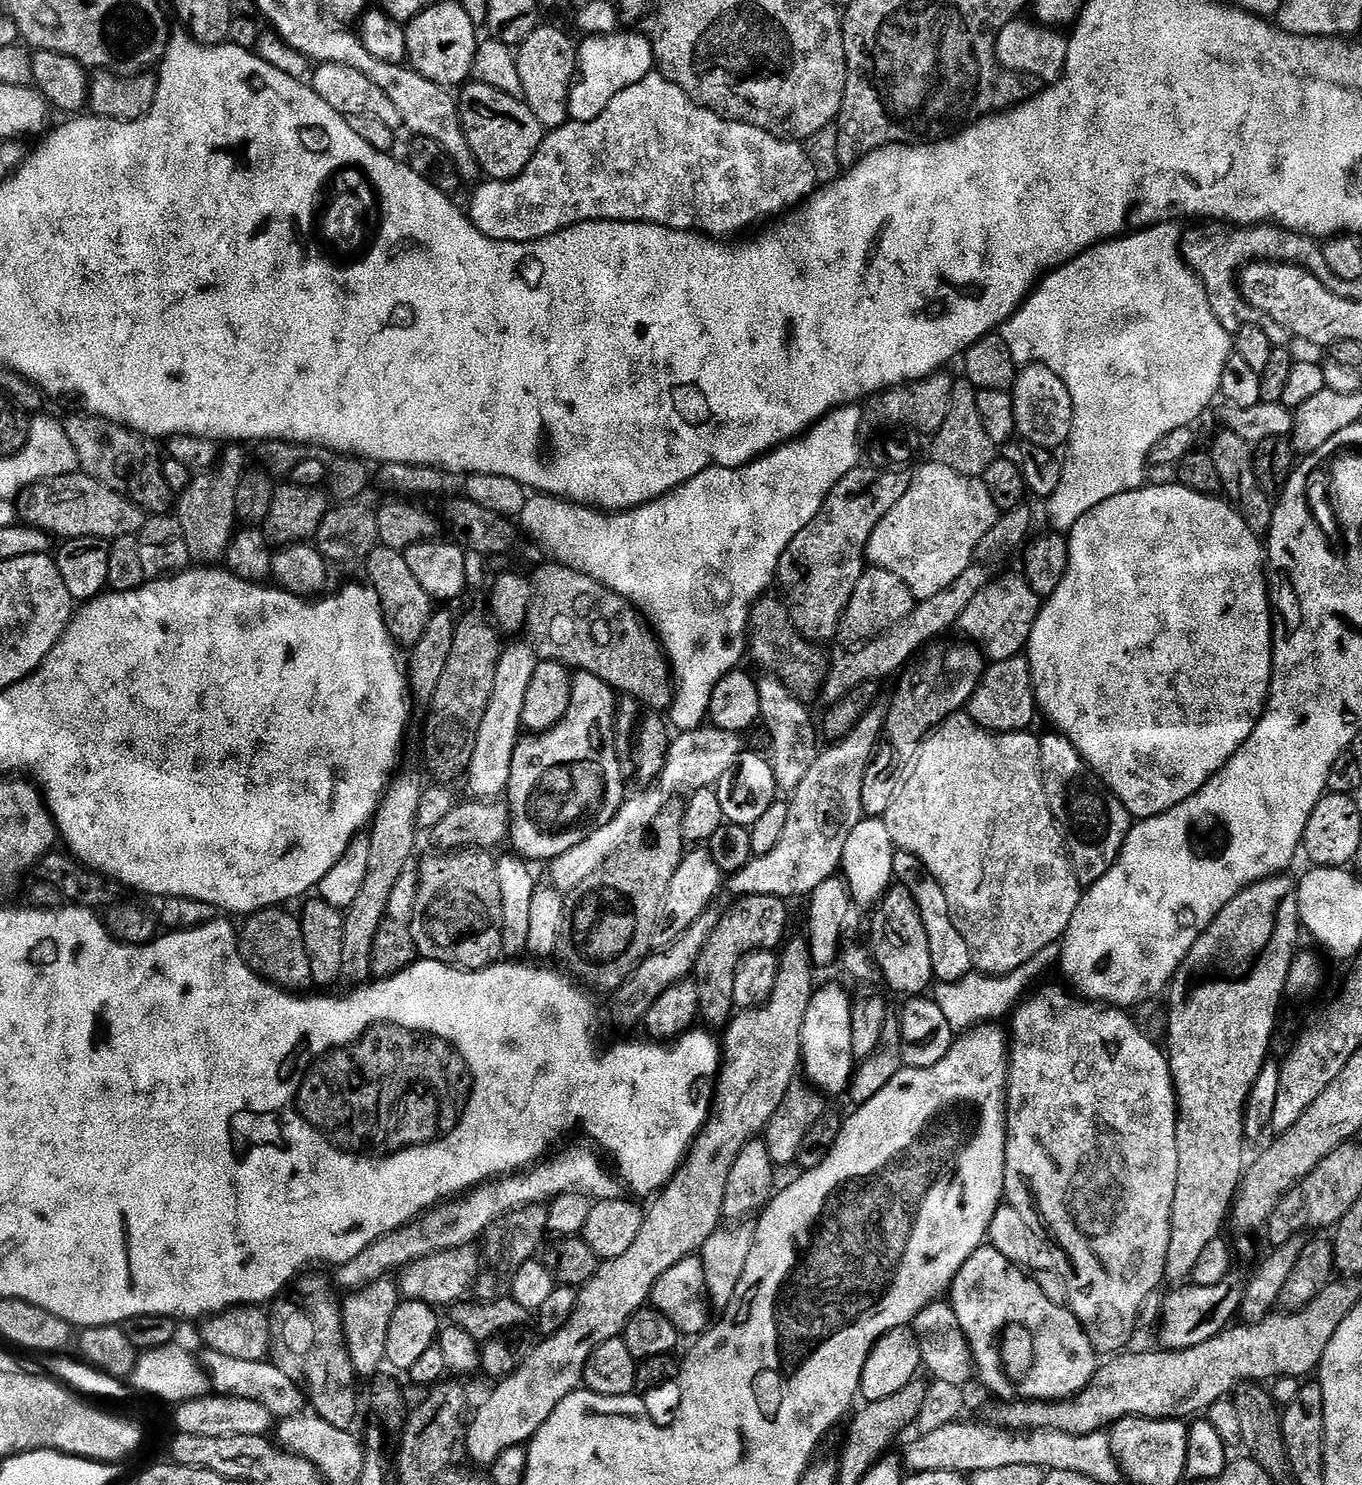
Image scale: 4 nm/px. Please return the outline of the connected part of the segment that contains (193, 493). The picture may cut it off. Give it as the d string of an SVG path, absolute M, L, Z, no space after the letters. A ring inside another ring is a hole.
M243 445L225 447L218 470L197 475L185 492L179 493L174 516L179 520L191 559L200 566L216 566L228 555L228 546L238 528L234 494L246 471Z

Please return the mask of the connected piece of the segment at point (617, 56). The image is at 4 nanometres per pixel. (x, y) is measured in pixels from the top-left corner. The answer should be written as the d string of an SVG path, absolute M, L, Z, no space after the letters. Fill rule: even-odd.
M640 34L589 35L578 48L578 76L580 82L572 87L568 100L569 117L574 121L593 121L624 89L628 89L649 75L655 67L651 39Z

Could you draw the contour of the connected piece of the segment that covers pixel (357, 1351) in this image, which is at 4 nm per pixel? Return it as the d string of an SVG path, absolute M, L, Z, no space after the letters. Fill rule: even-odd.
M383 1276L351 1291L347 1296L349 1297L344 1298L341 1305L344 1336L347 1339L351 1364L357 1375L364 1378L372 1375L387 1359L385 1354L387 1331L390 1330L390 1321L394 1318L394 1311L400 1304L402 1293L399 1283L393 1277Z

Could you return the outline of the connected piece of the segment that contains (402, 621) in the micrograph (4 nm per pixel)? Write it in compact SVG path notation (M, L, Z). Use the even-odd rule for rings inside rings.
M379 546L366 559L368 576L371 587L376 590L376 597L380 599L380 609L384 615L384 625L392 635L397 645L411 646L417 644L430 626L430 618L434 611L434 602L422 590L418 578L414 578L410 566L406 566L403 551Z

